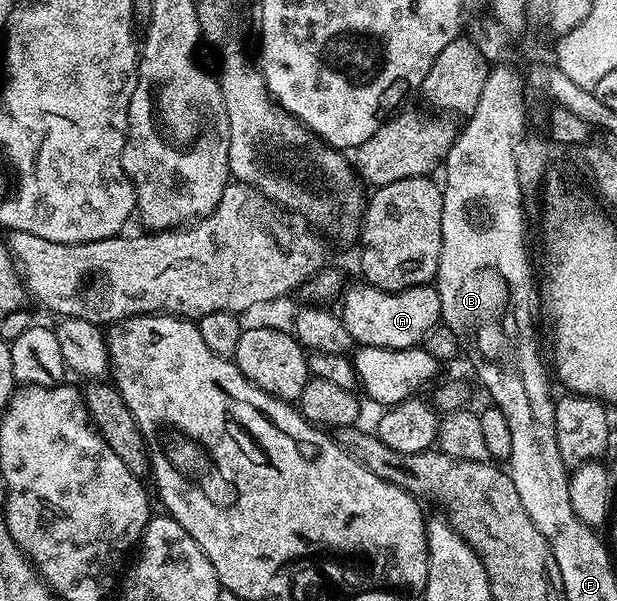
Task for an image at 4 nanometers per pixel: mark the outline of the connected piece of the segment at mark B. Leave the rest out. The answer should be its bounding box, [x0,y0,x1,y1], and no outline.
[433,65,595,551]

